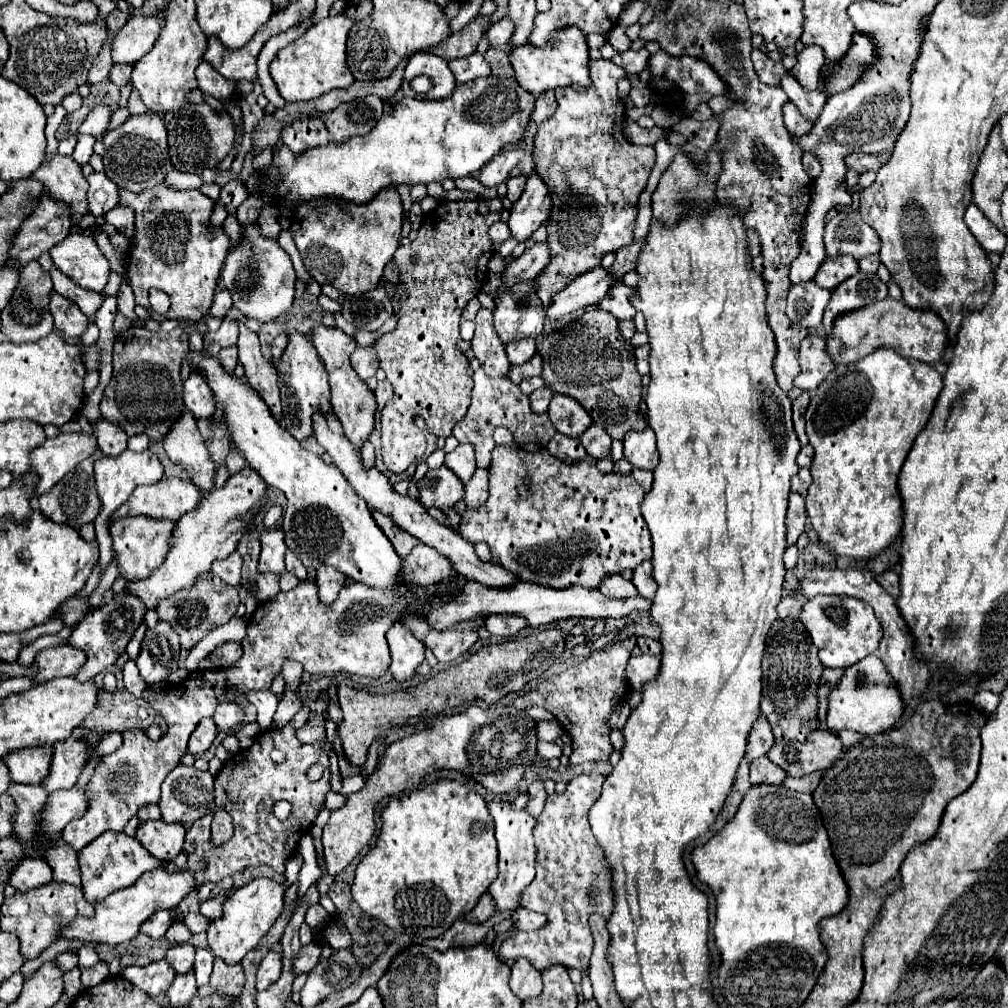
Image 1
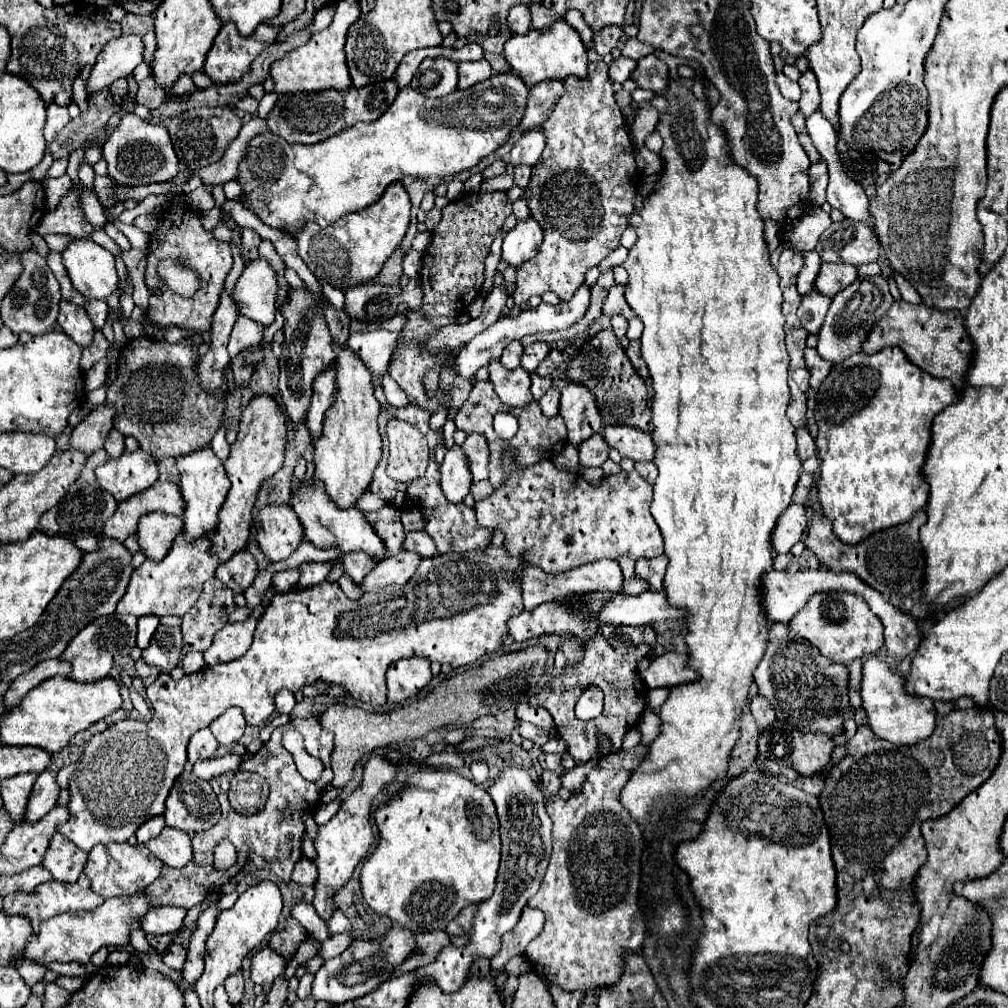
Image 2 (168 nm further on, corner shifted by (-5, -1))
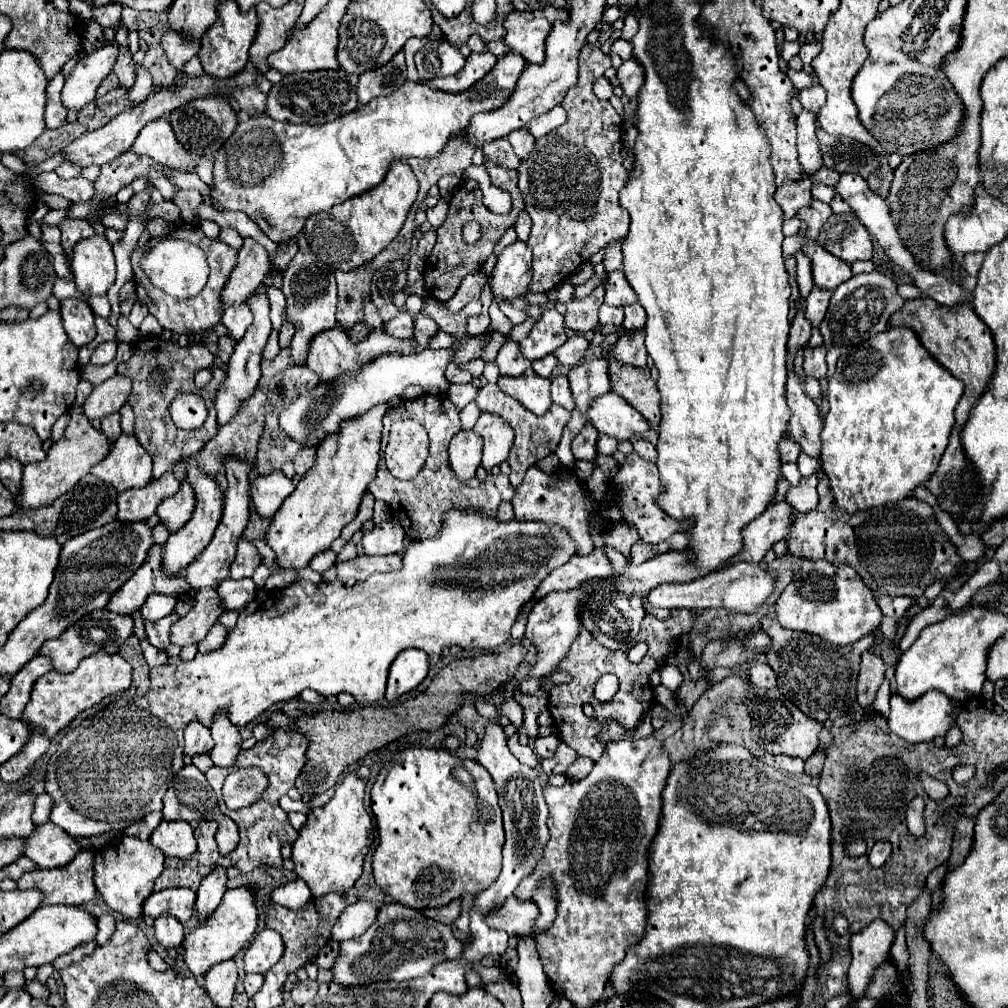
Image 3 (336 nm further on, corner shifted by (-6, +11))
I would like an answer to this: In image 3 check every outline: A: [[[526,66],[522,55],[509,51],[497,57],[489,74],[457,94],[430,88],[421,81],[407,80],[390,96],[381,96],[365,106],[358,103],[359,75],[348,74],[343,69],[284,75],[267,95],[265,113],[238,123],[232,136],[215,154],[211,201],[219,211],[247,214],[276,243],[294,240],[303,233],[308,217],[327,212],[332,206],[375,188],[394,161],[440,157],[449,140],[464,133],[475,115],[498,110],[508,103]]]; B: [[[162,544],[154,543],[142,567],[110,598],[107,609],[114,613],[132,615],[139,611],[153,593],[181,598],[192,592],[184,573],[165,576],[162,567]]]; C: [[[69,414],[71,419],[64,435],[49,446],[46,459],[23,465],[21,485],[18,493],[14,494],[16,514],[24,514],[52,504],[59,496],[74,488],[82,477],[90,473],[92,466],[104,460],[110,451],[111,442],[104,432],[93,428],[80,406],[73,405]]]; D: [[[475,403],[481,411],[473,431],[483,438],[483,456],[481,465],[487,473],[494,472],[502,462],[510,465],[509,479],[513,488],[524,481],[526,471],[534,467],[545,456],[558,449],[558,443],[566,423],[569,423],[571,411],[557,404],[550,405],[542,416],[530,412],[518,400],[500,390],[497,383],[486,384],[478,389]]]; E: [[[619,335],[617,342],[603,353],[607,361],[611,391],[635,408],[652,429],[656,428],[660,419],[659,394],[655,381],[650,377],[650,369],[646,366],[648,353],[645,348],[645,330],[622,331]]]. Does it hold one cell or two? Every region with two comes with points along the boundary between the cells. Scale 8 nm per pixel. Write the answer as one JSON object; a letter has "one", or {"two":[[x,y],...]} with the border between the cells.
{"A":{"two":[[359,107],[332,121],[316,125],[279,121],[265,113]]},"B":"one","C":"one","D":{"two":[[481,413],[487,412],[499,415],[513,431],[513,440],[507,459]]},"E":{"two":[[613,345],[610,354],[620,362],[646,367]]}}

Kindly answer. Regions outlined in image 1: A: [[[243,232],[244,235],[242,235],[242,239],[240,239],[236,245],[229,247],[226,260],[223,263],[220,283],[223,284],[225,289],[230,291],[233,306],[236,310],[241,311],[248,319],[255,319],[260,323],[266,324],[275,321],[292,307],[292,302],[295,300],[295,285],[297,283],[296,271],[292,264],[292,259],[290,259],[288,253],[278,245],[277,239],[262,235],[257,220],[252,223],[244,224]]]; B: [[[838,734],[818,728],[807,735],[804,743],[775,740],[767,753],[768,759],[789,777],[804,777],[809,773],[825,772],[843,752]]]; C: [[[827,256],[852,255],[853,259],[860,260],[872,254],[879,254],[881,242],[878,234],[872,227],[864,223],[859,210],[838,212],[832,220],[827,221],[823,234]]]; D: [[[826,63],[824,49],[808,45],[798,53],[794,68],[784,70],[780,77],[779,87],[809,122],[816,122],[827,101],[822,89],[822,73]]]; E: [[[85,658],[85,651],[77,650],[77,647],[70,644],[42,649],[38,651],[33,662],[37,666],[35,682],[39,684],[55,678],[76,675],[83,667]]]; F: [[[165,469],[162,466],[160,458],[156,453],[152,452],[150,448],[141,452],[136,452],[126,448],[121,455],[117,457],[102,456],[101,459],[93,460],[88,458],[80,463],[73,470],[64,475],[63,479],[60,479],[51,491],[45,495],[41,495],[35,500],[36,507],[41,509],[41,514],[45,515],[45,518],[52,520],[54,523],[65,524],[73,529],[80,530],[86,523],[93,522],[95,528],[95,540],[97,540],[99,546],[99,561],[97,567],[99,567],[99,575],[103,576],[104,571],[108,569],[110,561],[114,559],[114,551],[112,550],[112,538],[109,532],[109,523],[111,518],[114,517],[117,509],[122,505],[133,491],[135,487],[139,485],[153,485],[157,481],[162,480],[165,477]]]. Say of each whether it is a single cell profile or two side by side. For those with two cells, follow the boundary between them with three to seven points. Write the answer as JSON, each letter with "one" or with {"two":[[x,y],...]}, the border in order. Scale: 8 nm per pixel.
{"A":"one","B":"one","C":"one","D":{"two":[[792,70],[791,72],[795,79],[805,89],[821,89]]},"E":"one","F":{"two":[[95,460],[92,463],[92,472],[100,509],[93,522]]}}

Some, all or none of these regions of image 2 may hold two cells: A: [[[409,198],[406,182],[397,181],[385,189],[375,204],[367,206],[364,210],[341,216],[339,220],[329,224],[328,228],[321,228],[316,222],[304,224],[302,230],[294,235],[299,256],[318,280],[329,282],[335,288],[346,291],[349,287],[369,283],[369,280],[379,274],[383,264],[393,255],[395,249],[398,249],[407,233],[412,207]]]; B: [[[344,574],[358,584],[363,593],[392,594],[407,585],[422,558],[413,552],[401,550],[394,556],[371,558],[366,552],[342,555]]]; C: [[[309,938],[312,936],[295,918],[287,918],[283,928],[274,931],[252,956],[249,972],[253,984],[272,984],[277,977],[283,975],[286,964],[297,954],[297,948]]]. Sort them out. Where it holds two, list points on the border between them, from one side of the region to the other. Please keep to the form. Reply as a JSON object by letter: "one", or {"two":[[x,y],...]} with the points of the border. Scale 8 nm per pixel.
{"A":"one","B":{"two":[[385,556],[371,570],[358,584]]},"C":{"two":[[266,944],[274,949],[286,963]]}}

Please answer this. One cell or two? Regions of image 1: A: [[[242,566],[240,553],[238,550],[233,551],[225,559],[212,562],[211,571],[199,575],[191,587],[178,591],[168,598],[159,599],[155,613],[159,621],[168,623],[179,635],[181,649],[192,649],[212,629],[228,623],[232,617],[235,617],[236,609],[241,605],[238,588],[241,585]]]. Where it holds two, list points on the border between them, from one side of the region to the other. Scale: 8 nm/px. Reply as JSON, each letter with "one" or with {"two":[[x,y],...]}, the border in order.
{"A":{"two":[[210,572],[223,582],[237,588]]}}

